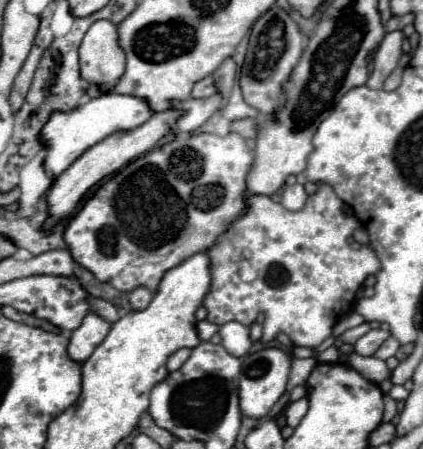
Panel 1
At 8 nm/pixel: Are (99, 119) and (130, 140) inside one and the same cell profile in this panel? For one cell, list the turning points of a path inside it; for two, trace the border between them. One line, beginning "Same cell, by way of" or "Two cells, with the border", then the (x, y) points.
Two cells, with the border (92, 148), (98, 142), (103, 142), (106, 138), (111, 137), (112, 134), (126, 130), (135, 130), (138, 126), (143, 126), (144, 122), (149, 120)

